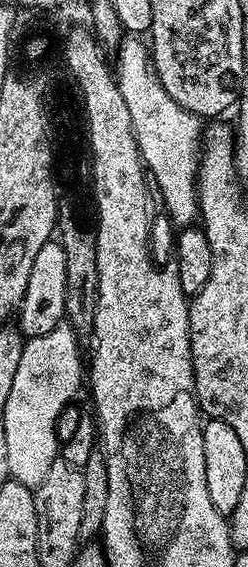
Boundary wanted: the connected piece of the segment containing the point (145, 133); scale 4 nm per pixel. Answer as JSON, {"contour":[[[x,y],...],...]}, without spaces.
{"contour":[[[124,37],[123,41],[120,42],[117,47],[117,53],[119,53],[119,55],[116,56],[115,62],[113,58],[113,73],[119,83],[119,91],[121,92],[121,96],[125,96],[125,104],[129,104],[129,116],[133,120],[133,132],[135,133],[135,138],[139,141],[139,155],[143,158],[143,165],[149,171],[154,185],[155,182],[157,185],[159,185],[159,190],[161,193],[163,193],[164,200],[167,201],[167,210],[169,213],[171,213],[172,220],[177,224],[176,227],[182,228],[184,226],[192,225],[192,223],[196,221],[197,215],[200,213],[199,192],[197,189],[197,166],[193,159],[196,157],[197,143],[201,138],[201,120],[197,115],[189,113],[185,108],[181,108],[177,104],[177,100],[173,100],[173,96],[169,96],[169,92],[165,92],[165,88],[161,84],[161,80],[157,75],[155,75],[155,68],[151,61],[151,55],[149,53],[148,47],[144,45],[144,43],[142,46],[142,44],[139,42],[142,41],[140,41],[138,37]]]}

